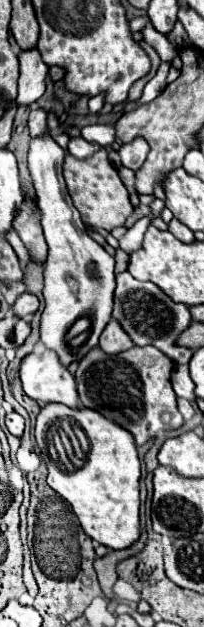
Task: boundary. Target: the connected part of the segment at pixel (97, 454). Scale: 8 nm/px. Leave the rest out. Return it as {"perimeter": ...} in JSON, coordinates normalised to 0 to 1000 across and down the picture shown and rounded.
{"perimeter":[[[225,646],[206,649],[186,668],[176,668],[176,703],[206,719],[225,719],[225,681],[265,668],[363,668],[412,691],[441,700],[441,722],[431,735],[402,748],[363,754],[304,754],[275,748],[275,742],[235,735],[235,774],[353,805],[353,815],[373,818],[392,841],[412,850],[480,863],[490,869],[588,879],[647,872],[686,856],[686,796],[676,796],[676,774],[686,774],[686,732],[667,722],[657,697],[549,675],[539,668],[500,665],[471,656],[441,652],[333,652],[324,646]]]}

